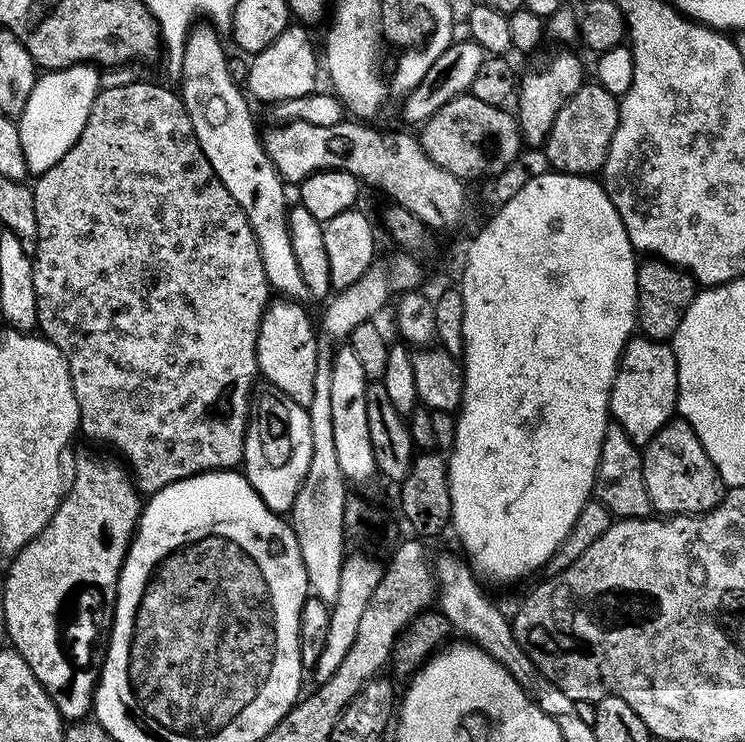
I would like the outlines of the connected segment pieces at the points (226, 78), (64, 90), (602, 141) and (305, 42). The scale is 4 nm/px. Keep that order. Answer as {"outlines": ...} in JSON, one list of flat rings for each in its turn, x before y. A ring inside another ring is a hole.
{"outlines":[[[200,22,188,33,184,53,178,61,178,95,198,138,198,146,202,146,202,154,206,154,214,174,218,174,226,190,234,194,234,202,242,206,254,230,269,285,280,291,277,293,296,298,304,292,304,283,290,246,287,214,290,200,284,197,286,184,264,150,258,128,256,132,256,124,252,121,252,112,248,109,249,101,241,85,231,76,229,53,224,53,224,44,215,31,219,32,211,23]],[[85,62,45,71,37,79,34,90,30,90,26,110,22,110,18,118,22,154,26,154,29,173,39,174,50,170,50,166,54,166,54,162,58,162,62,154,78,142,78,134,82,134,86,118,90,118,90,106,102,87,101,73,95,70,91,63]],[[586,82,578,94,574,94,574,98,570,98,566,106,558,110,558,118,554,118,554,126,550,126,550,134,542,145,542,152,548,159,547,167,557,172,569,172,572,176,599,173,606,162,614,130,618,130,619,117,618,97,599,82]],[[290,26,266,50,255,53,248,65,246,92,249,97,275,102,284,99,302,98,317,91,316,68,318,72,318,52,312,49,309,29,304,26]]]}

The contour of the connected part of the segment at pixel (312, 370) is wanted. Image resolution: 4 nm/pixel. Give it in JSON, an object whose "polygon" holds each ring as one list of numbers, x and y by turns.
{"polygon":[[276,298,264,310,264,317,260,323,260,333,256,339,256,367,259,375,264,376,273,384,277,393,283,394,295,404,307,406,314,398,314,374,316,373,316,359,321,349,316,345,317,329,314,320,308,317,308,312,302,305,296,304,292,298]]}

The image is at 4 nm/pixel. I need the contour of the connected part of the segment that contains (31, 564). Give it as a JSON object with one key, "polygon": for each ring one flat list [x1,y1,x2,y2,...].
{"polygon":[[77,455,76,473,72,479,72,486,64,496,63,502,58,506,56,513,52,515,52,521,25,548,20,549,15,556,11,557,9,564,12,565,9,566,8,573,4,576,4,608,2,608,2,614,6,618,7,643,15,648,18,654,22,654,22,658,26,658,26,666,30,666,30,670,34,670,34,678,38,678,38,682,42,682,46,694,50,694,54,706,58,706,61,716,68,722,85,719,93,711,96,683,100,680,100,667,104,664,104,654,108,651,108,638,112,634,112,619,116,613,118,578,128,548,132,544,132,537,136,534,136,525,140,523,141,493,130,475,129,469,119,459,116,460,103,460,100,456]]}

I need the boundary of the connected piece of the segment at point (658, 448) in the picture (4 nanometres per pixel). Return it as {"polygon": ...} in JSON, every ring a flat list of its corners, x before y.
{"polygon":[[683,418,668,421,648,444,643,445,644,477,650,502,664,516,694,516,709,512,722,499,722,481,706,454,698,434]]}

